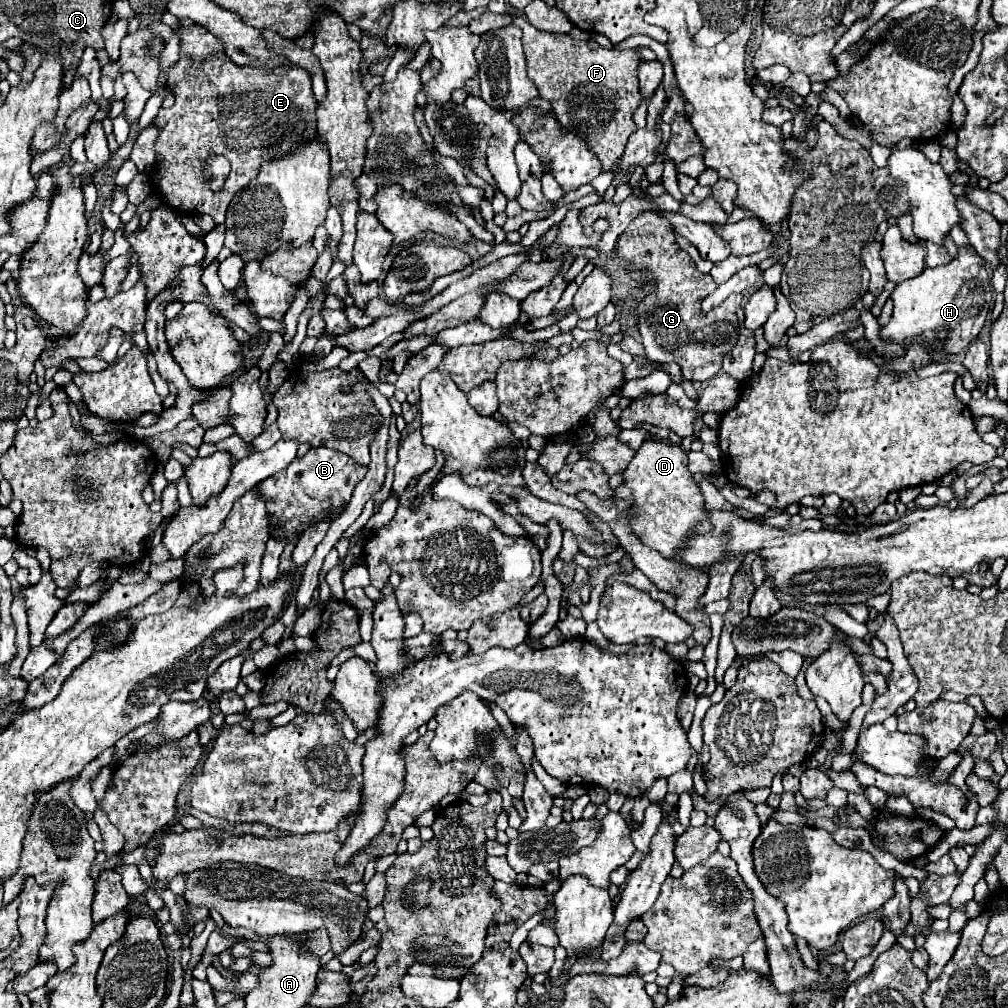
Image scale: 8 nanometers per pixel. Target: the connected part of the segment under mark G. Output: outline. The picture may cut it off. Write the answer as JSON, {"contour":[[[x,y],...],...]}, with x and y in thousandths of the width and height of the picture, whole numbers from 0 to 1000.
{"contour":[[[637,210],[631,218],[627,218],[615,234],[611,248],[613,254],[623,260],[627,270],[641,270],[649,278],[649,290],[629,302],[641,353],[655,361],[675,361],[679,375],[685,379],[700,379],[708,375],[716,365],[716,355],[732,339],[730,308],[736,300],[736,292],[728,292],[724,298],[718,298],[712,306],[708,306],[708,310],[696,313],[694,300],[706,290],[710,280],[704,272],[692,270],[683,250],[671,242],[665,220],[657,218],[651,210]]]}

